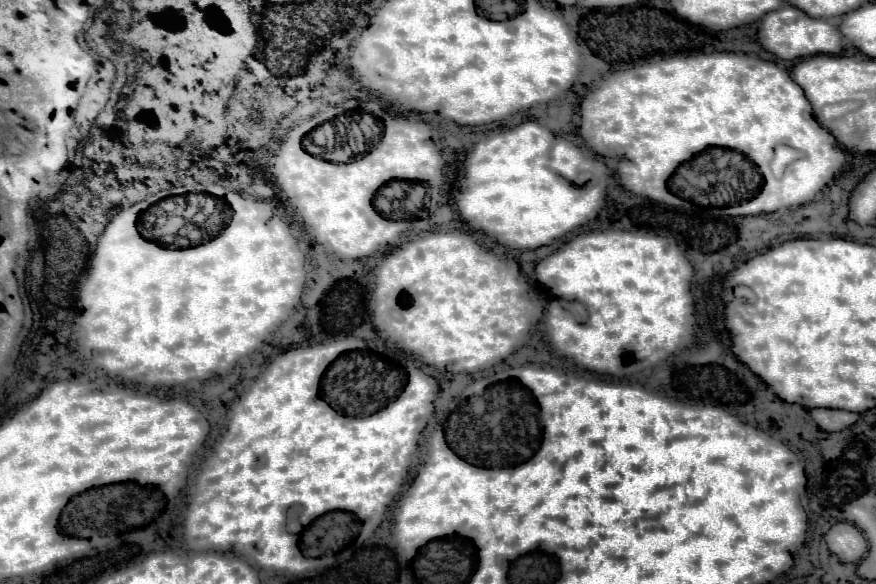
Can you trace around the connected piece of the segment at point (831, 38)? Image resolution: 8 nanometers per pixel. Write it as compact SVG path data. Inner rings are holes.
M788 4L774 12L768 12L762 18L756 38L764 50L768 50L770 54L776 54L782 60L796 60L796 58L814 56L814 54L838 54L842 50L842 36L834 24L822 18L810 18L798 8Z

